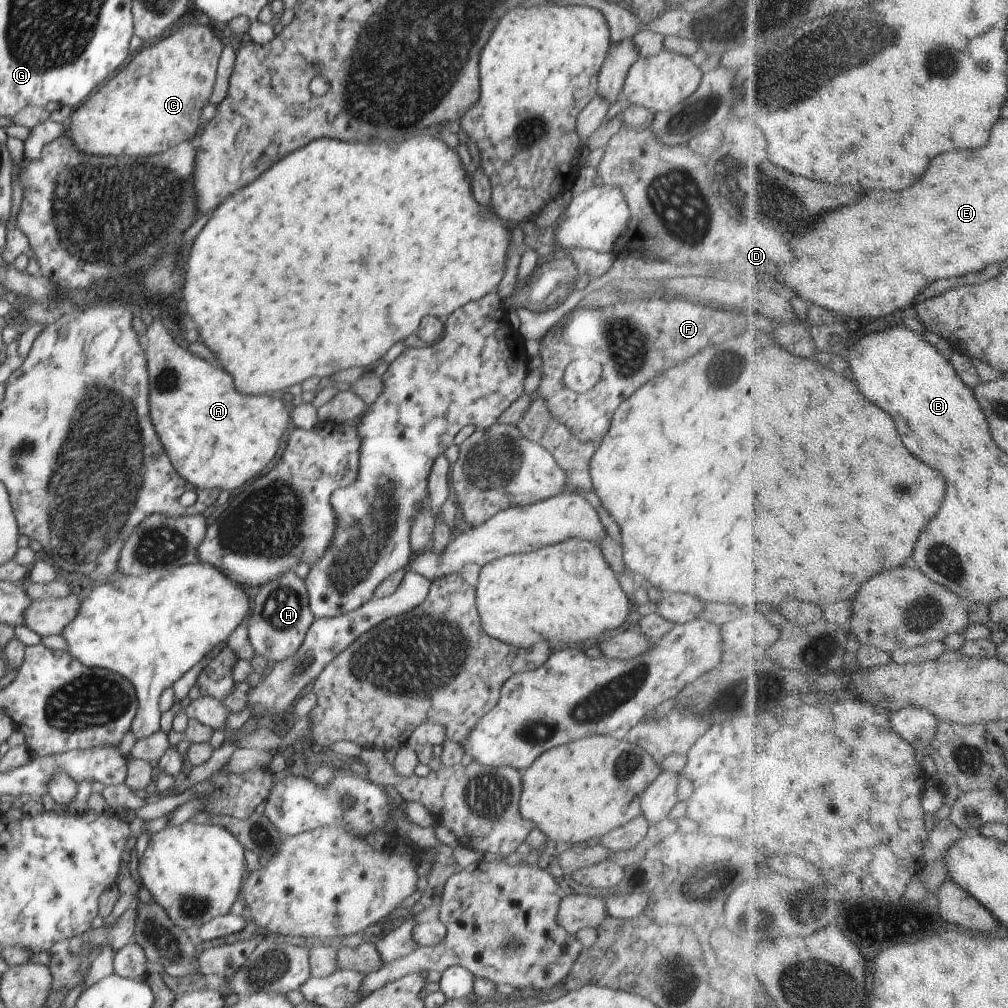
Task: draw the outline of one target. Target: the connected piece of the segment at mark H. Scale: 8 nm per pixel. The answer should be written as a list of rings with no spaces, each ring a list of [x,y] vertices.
[[[293,570],[286,571],[259,588],[252,606],[252,614],[246,620],[247,633],[255,654],[260,654],[268,664],[273,665],[286,661],[297,653],[307,630],[315,621],[316,618],[309,607],[305,582]]]

